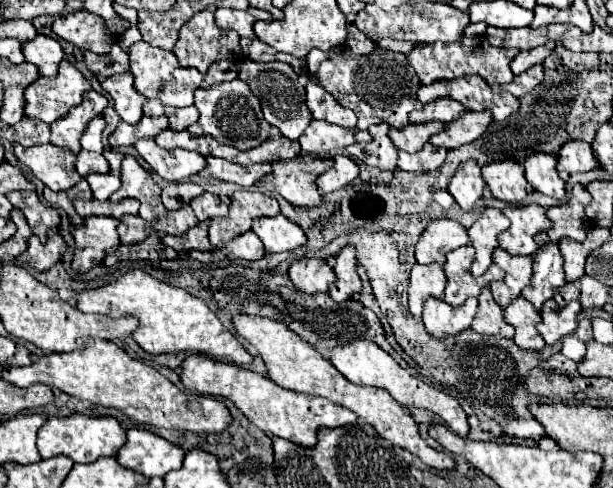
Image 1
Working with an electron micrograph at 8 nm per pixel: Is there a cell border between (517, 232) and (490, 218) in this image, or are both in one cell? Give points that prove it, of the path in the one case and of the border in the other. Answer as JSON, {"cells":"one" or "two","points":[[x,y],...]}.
{"cells":"two","points":[[498,247],[498,235],[501,234],[501,232],[507,230],[507,228],[509,228],[510,226],[510,220],[503,214],[503,211]]}

